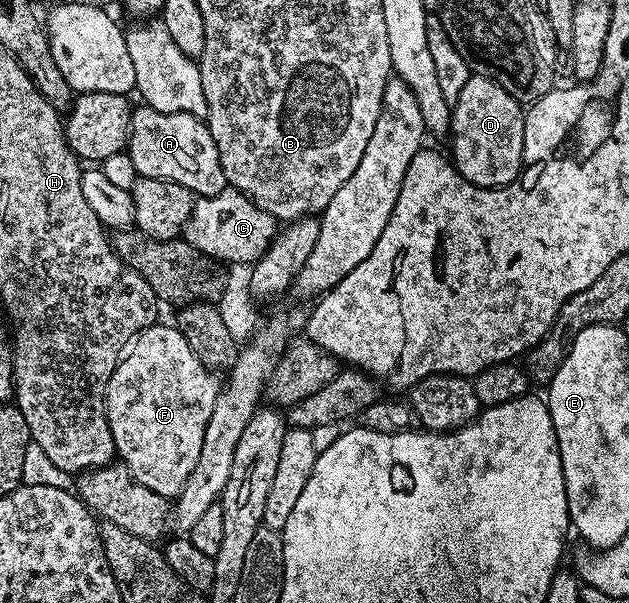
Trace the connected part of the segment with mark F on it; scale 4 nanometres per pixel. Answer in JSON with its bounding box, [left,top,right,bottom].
[105,322,219,498]

